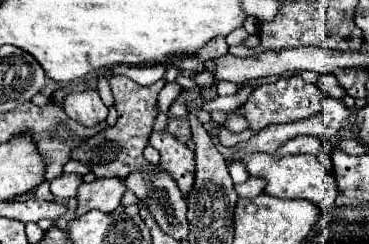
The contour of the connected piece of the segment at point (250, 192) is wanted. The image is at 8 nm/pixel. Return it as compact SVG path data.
M249 177L245 183L235 185L235 191L237 191L239 197L257 197L257 195L261 195L263 187L265 187L265 181L263 179Z

